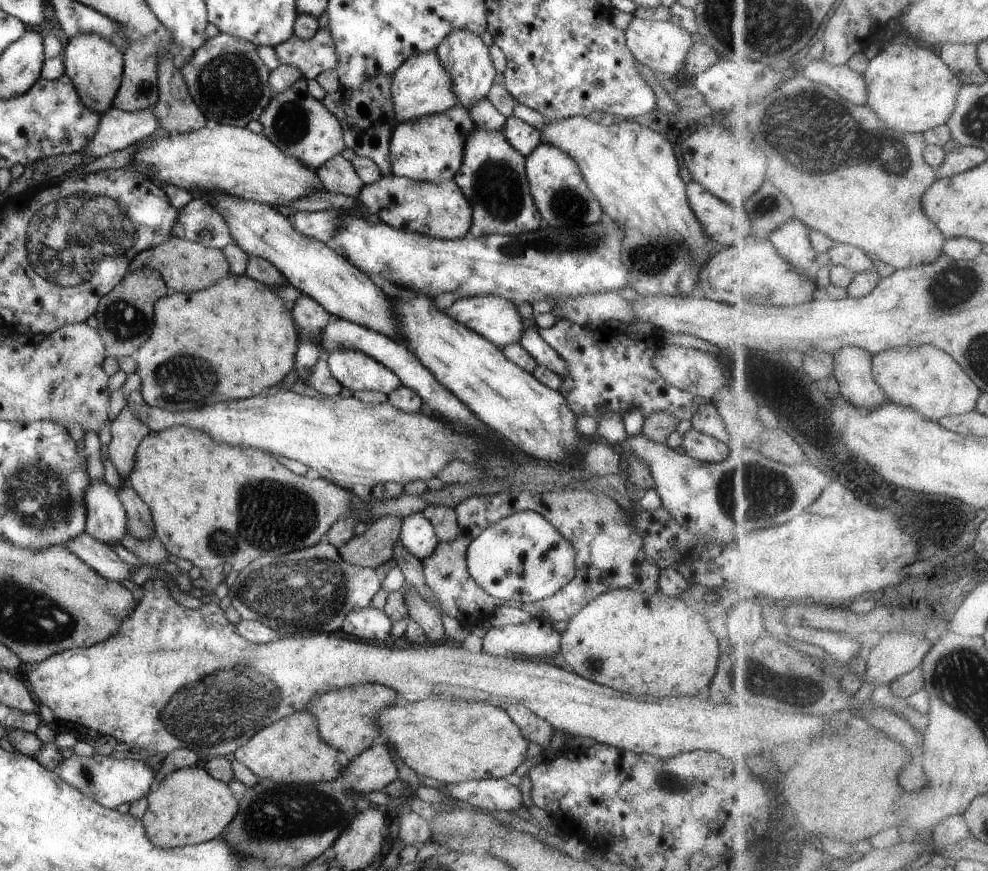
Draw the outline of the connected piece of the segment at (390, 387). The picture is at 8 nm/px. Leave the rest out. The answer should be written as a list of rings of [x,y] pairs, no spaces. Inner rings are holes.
[[[335,348],[325,360],[332,376],[353,392],[368,390],[387,395],[401,385],[395,372],[356,349]]]

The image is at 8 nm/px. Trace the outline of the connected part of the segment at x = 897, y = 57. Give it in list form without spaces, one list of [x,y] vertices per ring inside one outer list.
[[[891,43],[874,60],[866,72],[869,85],[869,106],[898,132],[926,133],[950,122],[958,107],[958,96],[964,82],[933,48]]]

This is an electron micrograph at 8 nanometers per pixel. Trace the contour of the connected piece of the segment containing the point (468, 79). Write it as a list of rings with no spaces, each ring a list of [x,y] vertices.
[[[468,29],[453,30],[444,37],[444,40],[440,41],[435,51],[448,74],[451,74],[453,89],[459,100],[458,105],[469,109],[470,105],[482,100],[487,96],[489,90],[494,88],[494,76],[497,72],[489,53],[489,46],[486,46],[476,33],[470,32]]]

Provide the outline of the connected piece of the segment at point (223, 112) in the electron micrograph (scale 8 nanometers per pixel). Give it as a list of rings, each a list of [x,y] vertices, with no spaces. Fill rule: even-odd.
[[[218,33],[190,52],[190,61],[179,69],[186,86],[189,88],[190,98],[201,108],[209,123],[220,122],[222,125],[245,127],[250,121],[256,120],[273,97],[268,79],[272,72],[260,58],[257,46],[241,38]]]

